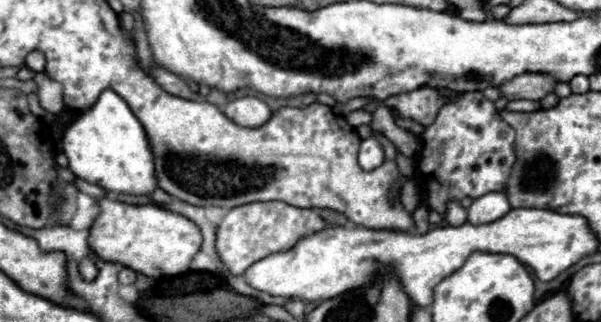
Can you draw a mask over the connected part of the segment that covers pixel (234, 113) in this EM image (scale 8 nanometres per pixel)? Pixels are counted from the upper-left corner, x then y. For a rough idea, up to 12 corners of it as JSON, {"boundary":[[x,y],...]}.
{"boundary":[[252,95],[232,99],[226,113],[242,127],[260,127],[272,111]]}

